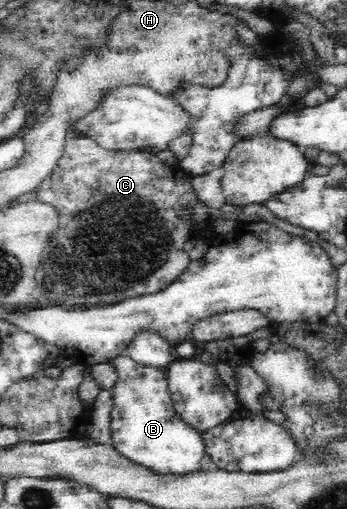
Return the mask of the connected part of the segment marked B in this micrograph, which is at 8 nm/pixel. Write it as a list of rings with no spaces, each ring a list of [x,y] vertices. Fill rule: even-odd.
[[[126,353],[117,355],[111,363],[118,367],[120,374],[120,381],[113,387],[115,407],[113,407],[110,424],[113,447],[125,454],[125,457],[149,466],[159,473],[191,473],[201,469],[201,461],[206,451],[205,440],[201,436],[201,431],[177,414],[173,400],[170,398],[167,370],[138,363]]]

